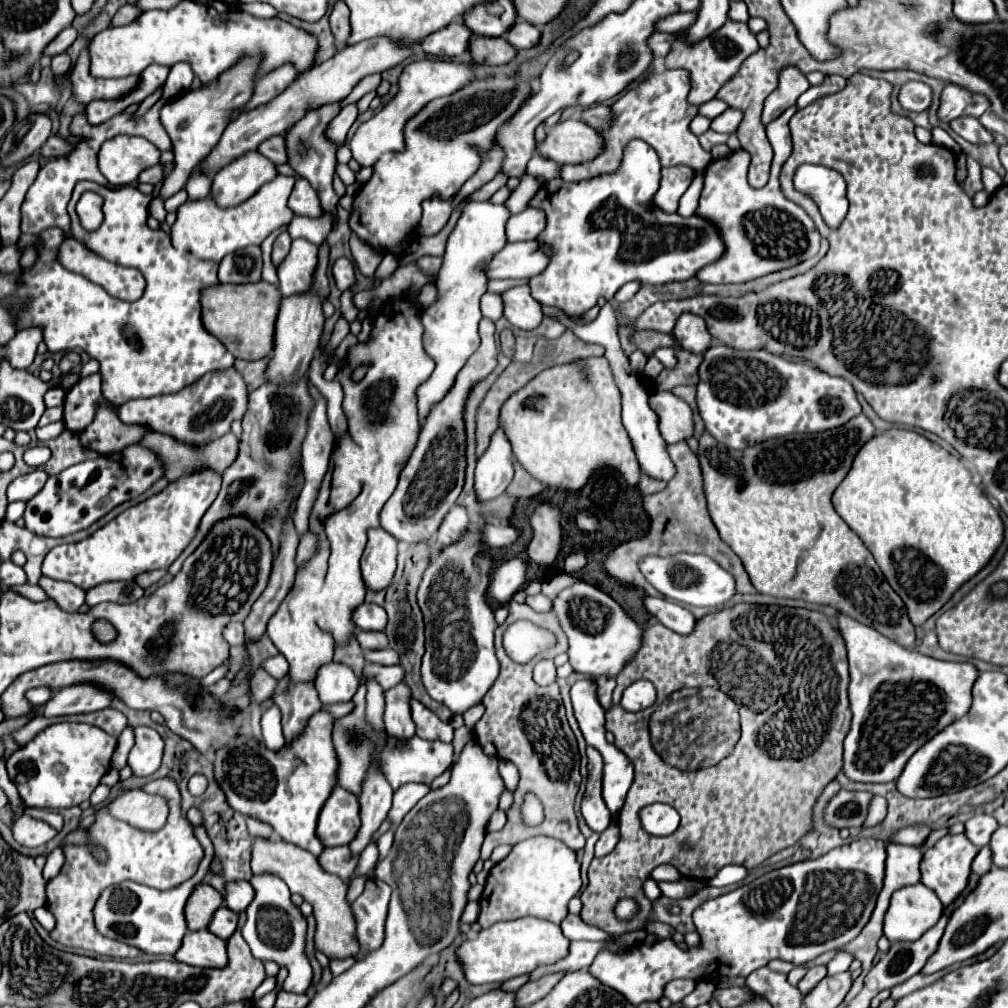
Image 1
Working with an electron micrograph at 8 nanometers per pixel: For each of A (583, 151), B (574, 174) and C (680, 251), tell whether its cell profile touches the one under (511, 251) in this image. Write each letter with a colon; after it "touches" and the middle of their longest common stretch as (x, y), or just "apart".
A: apart
B: apart
C: touches (544, 254)

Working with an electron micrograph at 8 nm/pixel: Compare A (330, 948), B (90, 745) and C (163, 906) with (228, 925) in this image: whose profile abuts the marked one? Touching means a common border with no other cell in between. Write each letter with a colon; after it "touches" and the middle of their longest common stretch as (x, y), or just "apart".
A: apart
B: apart
C: apart

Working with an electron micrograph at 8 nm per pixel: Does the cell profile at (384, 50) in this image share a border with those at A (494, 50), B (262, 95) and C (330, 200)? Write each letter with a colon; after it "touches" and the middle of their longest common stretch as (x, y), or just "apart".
A: apart
B: touches (271, 98)
C: touches (309, 112)

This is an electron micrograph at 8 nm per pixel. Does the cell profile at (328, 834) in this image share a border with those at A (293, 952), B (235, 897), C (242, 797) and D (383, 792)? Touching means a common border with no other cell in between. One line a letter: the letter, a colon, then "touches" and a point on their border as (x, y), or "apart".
A: apart
B: apart
C: touches (318, 817)
D: touches (359, 821)

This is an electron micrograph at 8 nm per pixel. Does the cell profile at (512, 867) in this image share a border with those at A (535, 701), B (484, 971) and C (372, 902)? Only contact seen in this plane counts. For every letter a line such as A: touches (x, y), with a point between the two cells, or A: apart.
A: touches (555, 839)
B: touches (522, 917)
C: apart

